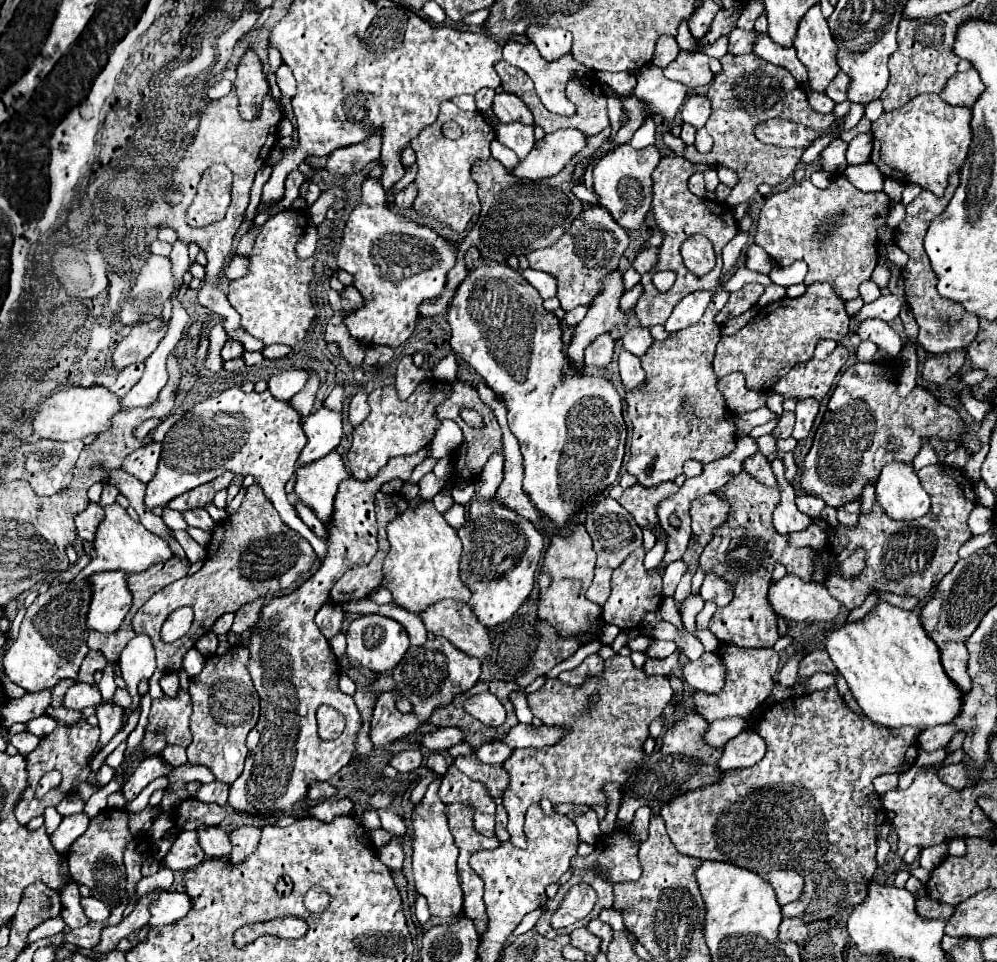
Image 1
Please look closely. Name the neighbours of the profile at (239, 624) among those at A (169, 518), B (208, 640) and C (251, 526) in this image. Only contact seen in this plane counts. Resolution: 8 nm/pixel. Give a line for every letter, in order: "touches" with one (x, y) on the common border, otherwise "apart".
A: apart
B: apart
C: touches (249, 602)

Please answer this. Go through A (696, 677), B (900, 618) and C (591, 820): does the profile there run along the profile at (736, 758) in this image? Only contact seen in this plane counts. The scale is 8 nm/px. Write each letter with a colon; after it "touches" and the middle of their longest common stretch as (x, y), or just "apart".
A: apart
B: apart
C: apart

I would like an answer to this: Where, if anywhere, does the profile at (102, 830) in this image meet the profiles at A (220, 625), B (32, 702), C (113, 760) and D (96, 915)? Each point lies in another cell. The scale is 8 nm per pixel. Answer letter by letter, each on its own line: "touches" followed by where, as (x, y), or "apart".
A: apart
B: apart
C: apart
D: touches (107, 905)

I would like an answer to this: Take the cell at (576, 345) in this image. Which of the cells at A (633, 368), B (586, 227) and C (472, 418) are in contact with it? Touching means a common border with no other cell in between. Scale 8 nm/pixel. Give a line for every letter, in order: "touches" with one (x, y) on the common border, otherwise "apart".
A: apart
B: touches (601, 285)
C: apart

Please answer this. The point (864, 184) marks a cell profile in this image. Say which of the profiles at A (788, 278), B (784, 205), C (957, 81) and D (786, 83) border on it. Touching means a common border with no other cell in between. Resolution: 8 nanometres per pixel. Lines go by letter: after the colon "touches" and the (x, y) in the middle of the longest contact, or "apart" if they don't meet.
A: apart
B: touches (856, 187)
C: apart
D: apart

